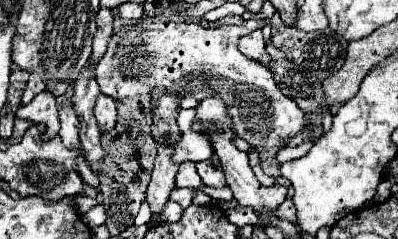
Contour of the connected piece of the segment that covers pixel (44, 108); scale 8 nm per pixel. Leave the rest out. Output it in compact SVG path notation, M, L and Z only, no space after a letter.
M38 93L28 105L20 105L16 117L30 119L32 123L44 123L48 127L46 137L54 137L60 129L58 125L58 107L56 97L52 93Z

